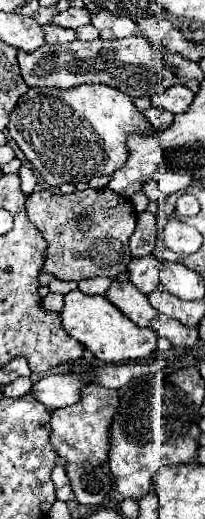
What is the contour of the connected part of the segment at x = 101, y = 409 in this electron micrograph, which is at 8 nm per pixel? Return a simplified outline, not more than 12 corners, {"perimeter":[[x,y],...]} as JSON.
{"perimeter":[[83,386],[51,410],[51,444],[67,462],[103,464],[117,390]]}

